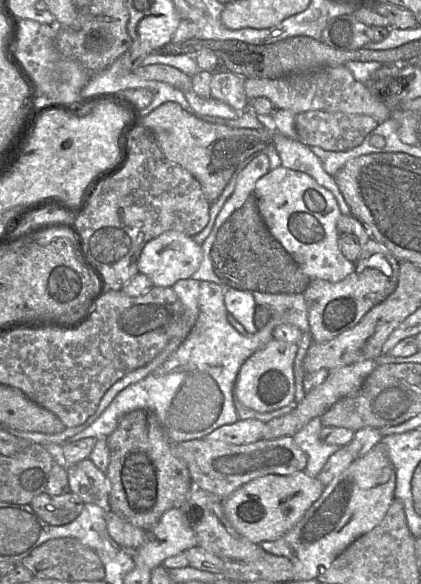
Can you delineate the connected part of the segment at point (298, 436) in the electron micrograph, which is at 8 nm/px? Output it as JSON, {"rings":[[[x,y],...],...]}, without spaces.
{"rings":[[[316,417],[293,436],[296,444],[307,455],[307,466],[304,471],[311,477],[317,477],[330,456],[340,448],[320,439],[322,428],[320,417]]]}

